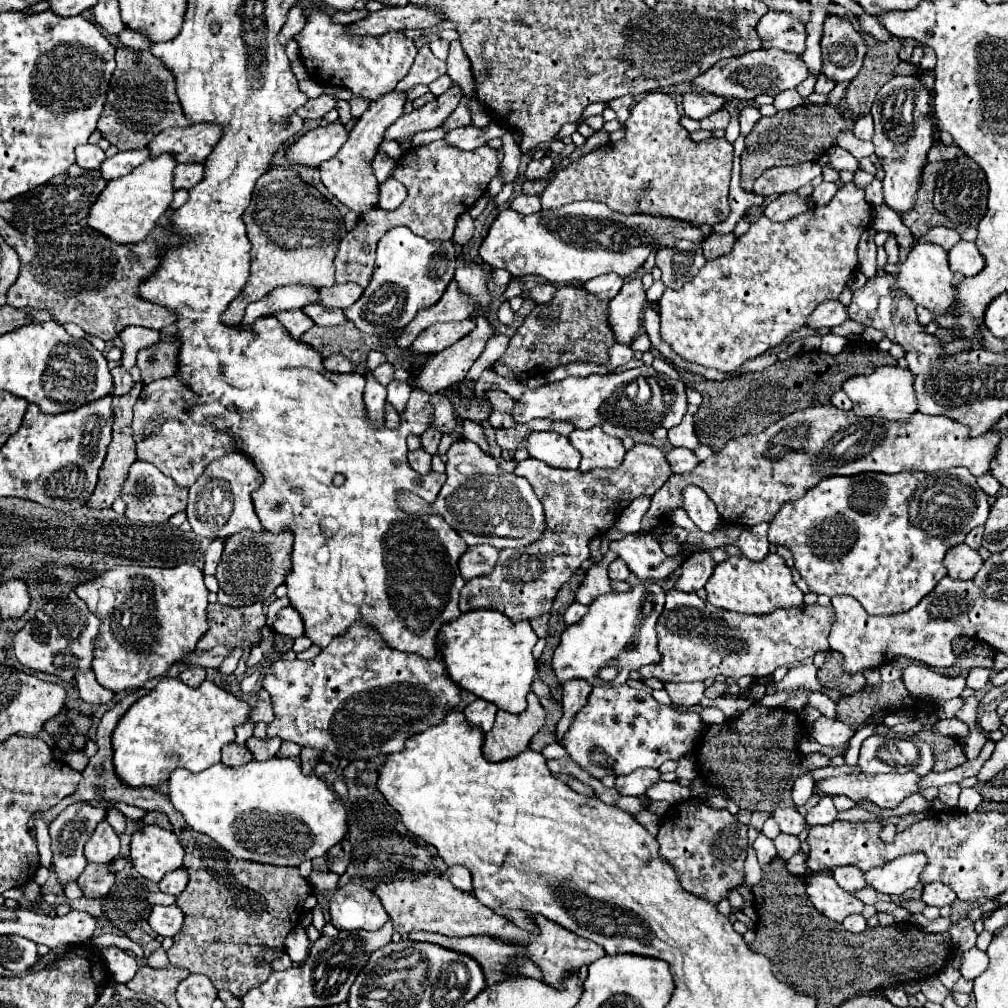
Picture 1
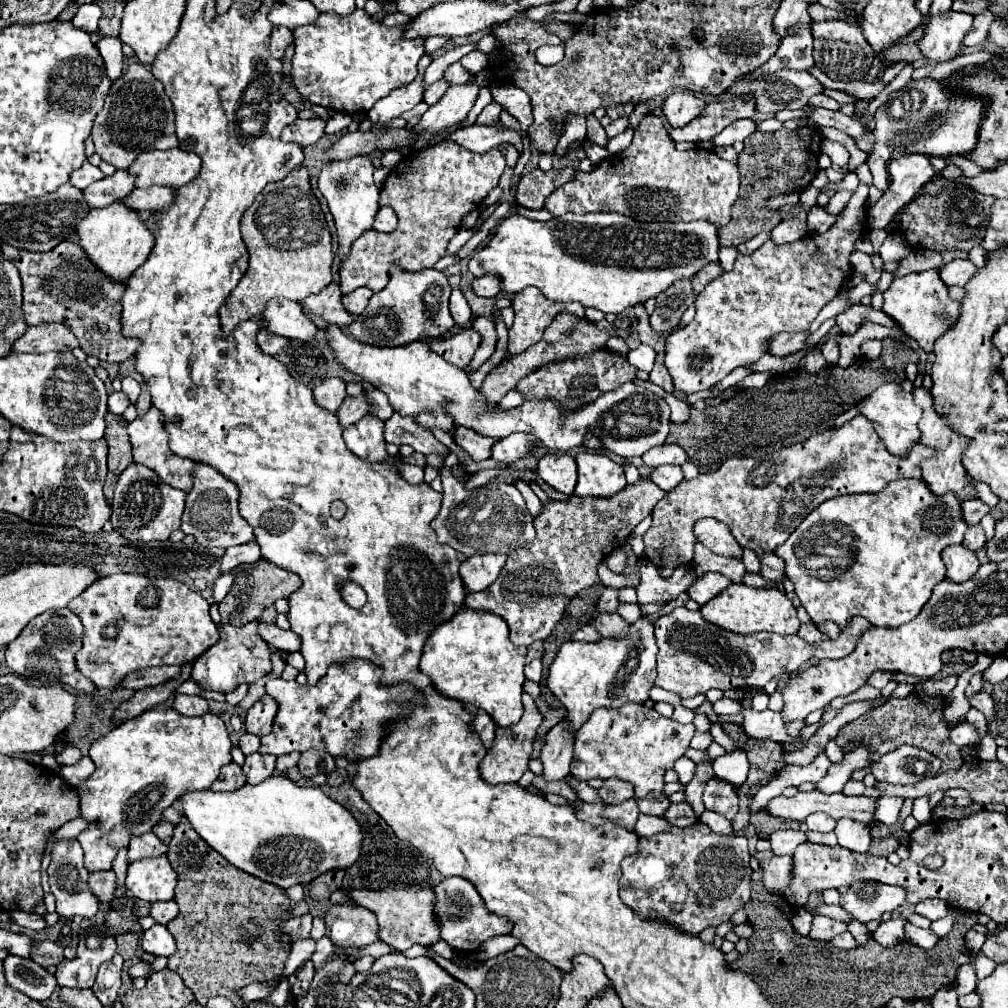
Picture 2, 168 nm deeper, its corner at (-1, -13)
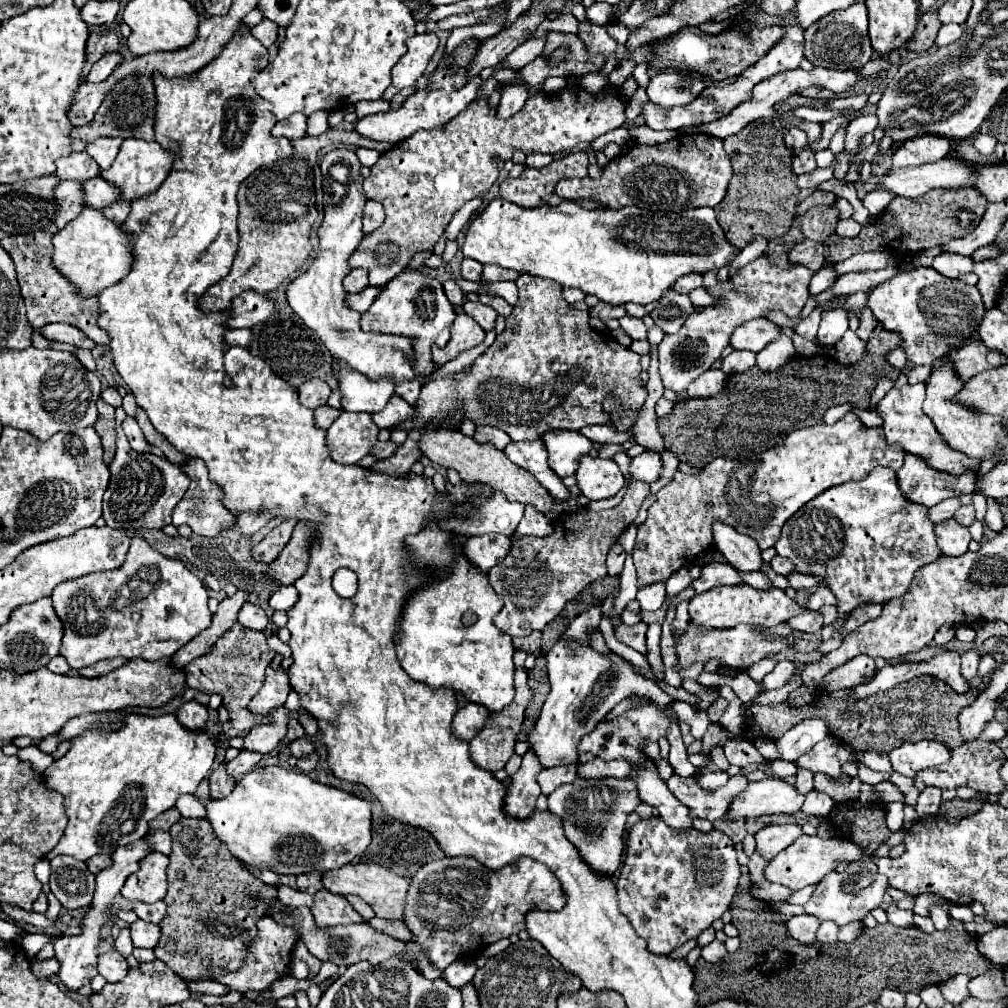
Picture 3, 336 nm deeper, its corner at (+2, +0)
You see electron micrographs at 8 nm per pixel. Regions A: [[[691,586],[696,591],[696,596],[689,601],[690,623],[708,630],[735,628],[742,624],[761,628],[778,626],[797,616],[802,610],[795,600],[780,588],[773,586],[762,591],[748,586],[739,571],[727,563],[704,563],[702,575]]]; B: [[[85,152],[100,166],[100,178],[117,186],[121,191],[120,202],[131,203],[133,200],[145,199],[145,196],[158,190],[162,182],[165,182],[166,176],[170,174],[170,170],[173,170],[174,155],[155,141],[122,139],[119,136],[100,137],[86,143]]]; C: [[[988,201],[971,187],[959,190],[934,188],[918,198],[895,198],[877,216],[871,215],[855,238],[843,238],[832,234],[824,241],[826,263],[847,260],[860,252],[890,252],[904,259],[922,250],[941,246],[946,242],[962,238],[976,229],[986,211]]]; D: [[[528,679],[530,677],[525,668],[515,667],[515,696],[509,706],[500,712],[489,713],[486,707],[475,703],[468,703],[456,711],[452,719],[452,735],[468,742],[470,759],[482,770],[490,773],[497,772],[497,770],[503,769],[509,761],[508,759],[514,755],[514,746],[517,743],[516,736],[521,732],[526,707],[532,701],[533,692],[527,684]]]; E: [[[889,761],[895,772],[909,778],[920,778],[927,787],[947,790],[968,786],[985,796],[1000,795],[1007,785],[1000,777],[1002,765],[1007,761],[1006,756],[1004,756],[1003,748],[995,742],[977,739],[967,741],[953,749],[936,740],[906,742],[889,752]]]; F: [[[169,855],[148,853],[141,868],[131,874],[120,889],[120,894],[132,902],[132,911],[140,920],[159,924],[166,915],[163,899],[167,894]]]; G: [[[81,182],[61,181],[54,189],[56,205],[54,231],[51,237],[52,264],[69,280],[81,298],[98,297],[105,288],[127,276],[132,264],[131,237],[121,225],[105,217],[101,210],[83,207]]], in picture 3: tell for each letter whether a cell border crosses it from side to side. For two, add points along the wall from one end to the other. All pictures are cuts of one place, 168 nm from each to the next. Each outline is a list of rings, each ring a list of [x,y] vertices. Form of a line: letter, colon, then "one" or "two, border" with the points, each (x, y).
A: two, border (744, 584), (722, 585), (696, 593)
B: two, border (123, 139), (111, 164), (101, 169)
C: one
D: two, border (489, 713), (482, 727), (468, 742)
E: two, border (951, 749), (950, 757), (947, 761), (926, 768), (917, 776)
F: two, border (162, 900), (151, 903), (143, 901), (132, 903)
G: two, border (83, 207), (64, 227), (57, 229)

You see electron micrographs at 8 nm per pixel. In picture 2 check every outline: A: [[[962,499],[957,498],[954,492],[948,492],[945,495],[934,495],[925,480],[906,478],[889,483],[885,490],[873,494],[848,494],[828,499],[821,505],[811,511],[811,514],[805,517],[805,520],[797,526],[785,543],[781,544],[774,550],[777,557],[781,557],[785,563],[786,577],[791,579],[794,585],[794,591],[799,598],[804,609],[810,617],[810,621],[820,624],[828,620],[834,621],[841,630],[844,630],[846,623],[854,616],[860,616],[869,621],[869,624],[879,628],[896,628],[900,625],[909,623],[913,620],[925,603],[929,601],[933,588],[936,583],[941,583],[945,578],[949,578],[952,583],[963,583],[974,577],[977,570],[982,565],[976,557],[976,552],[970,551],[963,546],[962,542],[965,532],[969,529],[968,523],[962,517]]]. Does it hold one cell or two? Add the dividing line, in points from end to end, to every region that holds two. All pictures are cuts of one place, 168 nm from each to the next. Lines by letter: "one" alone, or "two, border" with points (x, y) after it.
A: two, border (961, 544), (949, 544), (941, 552), (946, 577)

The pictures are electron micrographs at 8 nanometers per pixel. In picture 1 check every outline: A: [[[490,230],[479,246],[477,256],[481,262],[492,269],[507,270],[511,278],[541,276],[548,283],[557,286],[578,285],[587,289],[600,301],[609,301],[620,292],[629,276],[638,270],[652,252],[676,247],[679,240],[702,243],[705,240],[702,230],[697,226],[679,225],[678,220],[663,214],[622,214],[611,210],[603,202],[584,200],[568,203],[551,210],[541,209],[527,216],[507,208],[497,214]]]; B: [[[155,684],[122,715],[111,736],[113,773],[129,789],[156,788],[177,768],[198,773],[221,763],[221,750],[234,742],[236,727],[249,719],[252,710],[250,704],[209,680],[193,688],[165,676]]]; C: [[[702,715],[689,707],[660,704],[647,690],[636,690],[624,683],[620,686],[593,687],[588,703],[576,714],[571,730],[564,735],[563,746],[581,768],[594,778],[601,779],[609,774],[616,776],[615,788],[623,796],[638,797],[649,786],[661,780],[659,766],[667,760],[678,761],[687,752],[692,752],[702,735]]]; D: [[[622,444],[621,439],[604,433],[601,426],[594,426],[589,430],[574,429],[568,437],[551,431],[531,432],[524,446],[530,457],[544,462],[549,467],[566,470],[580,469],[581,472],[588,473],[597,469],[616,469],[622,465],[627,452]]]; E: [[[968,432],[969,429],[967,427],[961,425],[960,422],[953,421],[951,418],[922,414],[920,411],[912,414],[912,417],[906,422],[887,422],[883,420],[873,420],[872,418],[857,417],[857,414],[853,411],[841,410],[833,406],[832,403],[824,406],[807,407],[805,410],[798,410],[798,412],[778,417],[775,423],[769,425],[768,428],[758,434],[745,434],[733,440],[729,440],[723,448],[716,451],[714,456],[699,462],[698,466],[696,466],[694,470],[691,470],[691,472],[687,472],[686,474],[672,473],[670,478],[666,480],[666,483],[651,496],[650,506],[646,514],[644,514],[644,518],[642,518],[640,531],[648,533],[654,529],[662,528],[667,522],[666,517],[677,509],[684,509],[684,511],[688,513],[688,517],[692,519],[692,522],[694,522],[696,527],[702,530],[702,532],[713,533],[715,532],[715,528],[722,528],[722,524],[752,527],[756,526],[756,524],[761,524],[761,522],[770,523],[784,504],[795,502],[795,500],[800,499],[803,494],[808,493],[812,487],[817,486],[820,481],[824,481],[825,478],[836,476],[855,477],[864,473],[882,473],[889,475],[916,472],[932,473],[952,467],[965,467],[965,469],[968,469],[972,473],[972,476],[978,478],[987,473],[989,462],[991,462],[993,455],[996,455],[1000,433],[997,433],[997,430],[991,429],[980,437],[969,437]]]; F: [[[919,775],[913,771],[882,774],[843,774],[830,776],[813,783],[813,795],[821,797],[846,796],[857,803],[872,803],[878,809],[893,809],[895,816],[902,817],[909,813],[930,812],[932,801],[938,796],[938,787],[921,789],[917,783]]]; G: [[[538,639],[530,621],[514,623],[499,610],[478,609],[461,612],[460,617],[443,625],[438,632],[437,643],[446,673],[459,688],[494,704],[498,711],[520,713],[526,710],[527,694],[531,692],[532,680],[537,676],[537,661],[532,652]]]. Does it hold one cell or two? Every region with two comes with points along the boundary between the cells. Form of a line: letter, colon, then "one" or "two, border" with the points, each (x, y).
A: two, border (625, 280), (616, 273), (609, 272), (589, 279), (582, 286)
B: one
C: two, border (658, 769), (638, 768), (616, 776)
D: two, border (567, 437), (570, 444), (580, 455), (579, 468)
E: two, border (683, 508), (682, 492), (689, 485), (696, 485), (715, 505), (724, 523)
F: two, border (931, 801), (927, 800), (920, 793), (914, 792), (910, 793), (892, 808)
G: one

